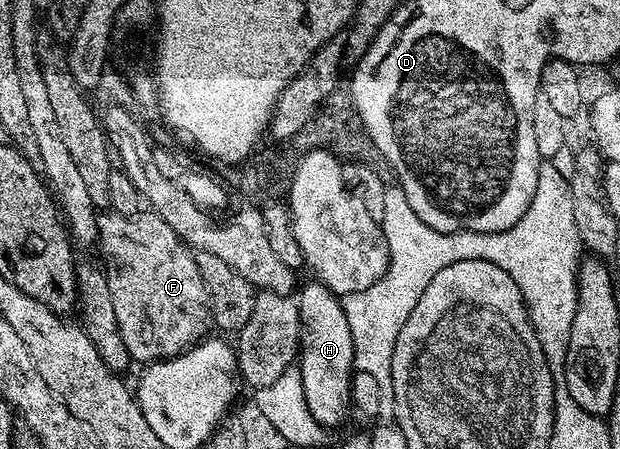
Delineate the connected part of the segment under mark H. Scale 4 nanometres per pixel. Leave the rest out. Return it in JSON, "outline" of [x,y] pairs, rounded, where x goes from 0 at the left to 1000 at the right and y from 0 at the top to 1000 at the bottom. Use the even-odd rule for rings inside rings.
{"outline":[[[502,628],[479,644],[481,670],[481,764],[484,782],[477,795],[477,815],[487,833],[490,860],[490,886],[497,913],[506,924],[506,933],[521,949],[531,944],[552,944],[558,935],[558,915],[565,918],[565,853],[573,833],[569,797],[568,742],[561,731],[561,715],[552,688],[552,670],[540,659],[527,633]]]}

